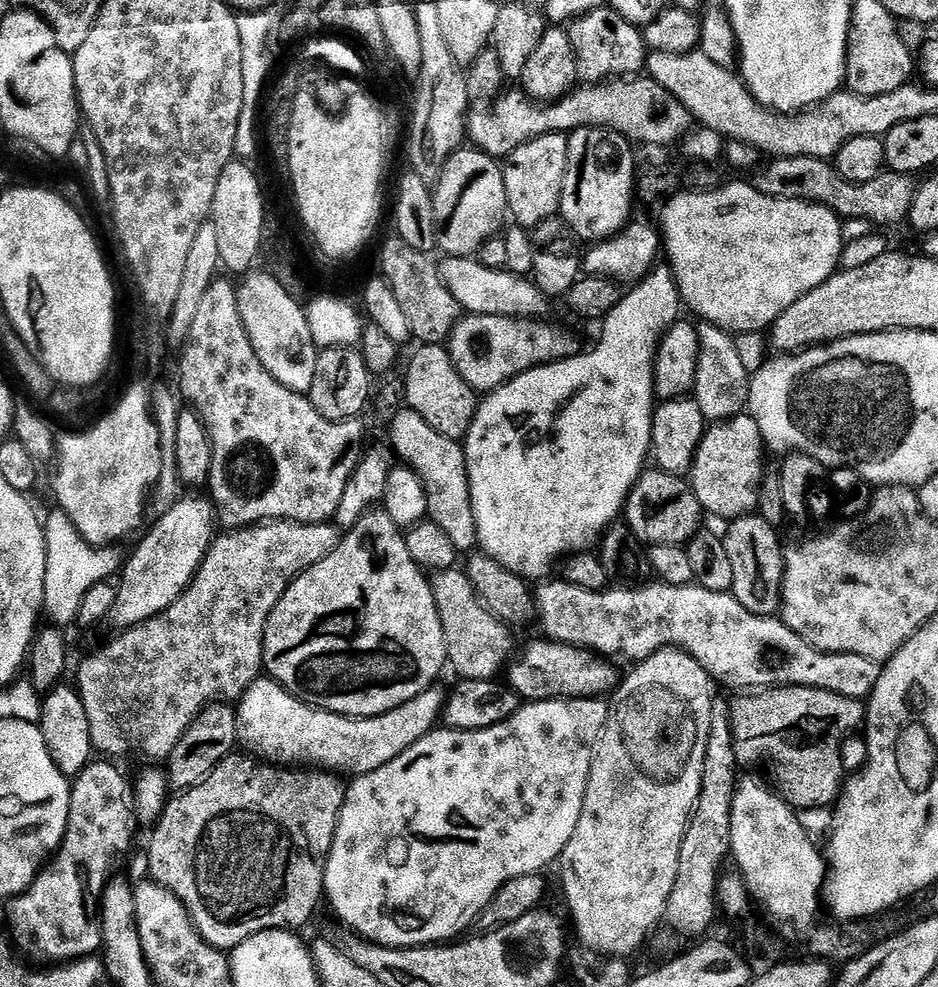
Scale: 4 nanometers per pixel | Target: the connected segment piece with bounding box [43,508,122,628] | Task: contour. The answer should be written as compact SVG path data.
M59 508L44 518L44 541L47 544L47 572L44 583L43 611L57 627L66 628L77 621L79 608L86 594L94 585L113 579L121 569L122 556L112 546L92 545L85 540Z

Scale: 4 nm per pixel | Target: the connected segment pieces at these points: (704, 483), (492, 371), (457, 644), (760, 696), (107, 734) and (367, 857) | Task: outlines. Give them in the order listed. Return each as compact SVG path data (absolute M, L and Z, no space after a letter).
M741 414L739 416L734 416L731 420L725 422L713 423L711 427L705 431L702 442L696 451L696 461L692 464L692 470L690 473L691 488L698 498L698 502L704 508L705 513L711 514L711 512L713 512L713 514L716 516L725 516L725 521L731 522L733 520L738 520L741 517L746 517L749 514L755 513L757 509L759 509L756 507L758 507L760 504L760 483L762 483L764 480L764 452L766 453L764 439L758 430L758 422L754 422L754 418L751 414Z
M469 314L464 318L455 321L450 337L450 353L458 374L462 374L465 382L480 394L495 392L524 372L544 364L555 364L558 360L569 360L582 352L574 333L555 328L552 324L543 324L540 318Z
M459 567L448 568L444 572L436 572L431 577L434 602L438 606L438 618L442 618L442 630L446 638L446 650L448 651L447 663L457 672L457 677L465 680L491 680L497 679L496 675L503 673L509 667L513 659L512 636L509 625L497 618L483 600L476 595L476 587L470 582L467 571Z
M769 688L767 690L757 691L755 694L744 694L740 701L733 708L730 708L730 719L732 722L732 737L736 743L736 758L741 765L744 764L748 768L756 768L761 764L762 767L768 768L768 772L772 775L774 792L781 799L795 810L801 808L824 808L835 805L841 791L842 785L845 783L844 776L844 760L840 757L840 747L844 744L844 736L848 736L851 732L856 732L865 727L866 724L866 704L865 701L855 700L854 698L846 698L842 694L834 694L830 690L822 690L821 688Z
M277 520L275 522L265 522L257 524L250 528L229 531L228 536L217 535L213 539L212 545L208 547L206 558L202 566L197 570L196 576L190 582L190 586L180 595L178 602L174 602L165 612L150 618L145 624L140 624L137 628L130 628L119 633L117 640L109 642L105 648L97 650L93 656L88 656L80 664L80 669L76 672L75 687L82 698L82 706L86 706L86 718L90 722L90 738L92 739L93 749L97 753L105 752L105 757L116 758L112 756L128 756L131 752L141 752L144 756L149 756L149 761L163 761L178 746L182 734L194 722L194 718L207 704L213 702L236 702L243 696L244 691L249 688L254 681L261 679L264 666L264 628L268 624L270 614L274 606L282 598L284 591L288 589L296 577L313 568L322 558L329 556L340 543L341 533L336 533L332 529L331 523L322 524L298 524L291 520Z
M593 698L528 702L520 706L524 708L517 707L501 724L477 732L457 732L455 728L440 726L414 742L414 746L406 749L401 756L386 762L386 766L365 776L355 777L347 785L334 842L324 867L326 900L327 903L328 900L332 903L333 910L340 915L343 927L374 944L382 945L383 948L440 946L463 937L463 932L479 916L481 919L482 914L487 913L489 904L500 893L502 886L523 876L543 873L547 864L555 865L566 842L574 838L574 826L578 826L578 818L582 814L582 802L586 798L586 786L590 778L592 752L596 749L600 735L604 733L604 726L610 715L610 704L608 708L606 701L604 698Z

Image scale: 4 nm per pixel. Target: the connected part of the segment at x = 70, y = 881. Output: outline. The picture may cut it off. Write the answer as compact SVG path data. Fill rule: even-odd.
M93 762L87 768L80 771L79 776L71 781L72 793L70 794L70 814L66 822L66 834L64 835L63 842L60 847L56 849L51 860L47 865L40 869L39 876L36 881L30 885L21 894L21 896L14 896L11 900L7 901L6 908L8 908L8 928L12 931L11 943L21 948L26 955L32 960L37 960L40 964L48 964L47 966L63 966L69 962L75 962L81 958L91 957L93 954L101 951L104 939L102 938L102 930L100 929L100 898L104 895L104 886L108 883L110 877L113 875L112 859L115 858L116 852L124 852L132 844L132 835L135 834L136 828L138 829L138 817L136 814L136 793L134 791L134 784L131 779L127 780L118 769L115 768L115 763L104 762L108 764L99 764Z

